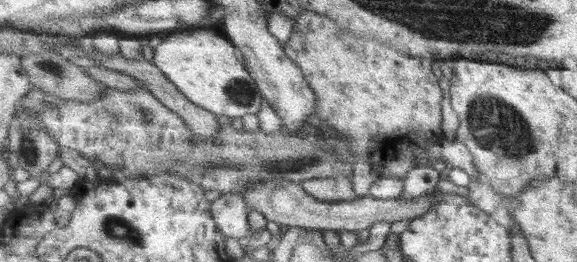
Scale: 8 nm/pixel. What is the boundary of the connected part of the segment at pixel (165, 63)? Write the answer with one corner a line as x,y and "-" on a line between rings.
186,29
184,33
174,33
154,48
154,62
196,105
216,115
243,118
260,113
265,95
249,68
238,59
236,48
220,30

